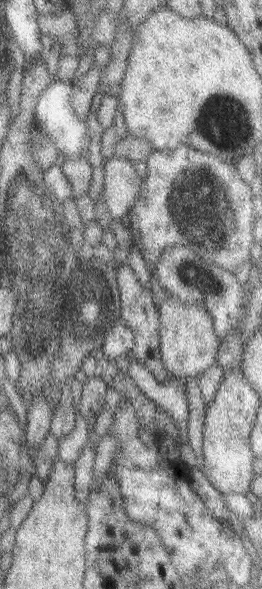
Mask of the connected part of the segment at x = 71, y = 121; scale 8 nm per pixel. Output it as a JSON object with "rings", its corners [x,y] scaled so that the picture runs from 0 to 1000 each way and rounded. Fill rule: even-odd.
{"rings":[[[202,134],[141,165],[141,175],[126,182],[134,222],[168,228],[198,246],[229,255],[229,270],[294,270],[324,267],[332,250],[332,219],[271,183],[271,138],[225,138]]]}

